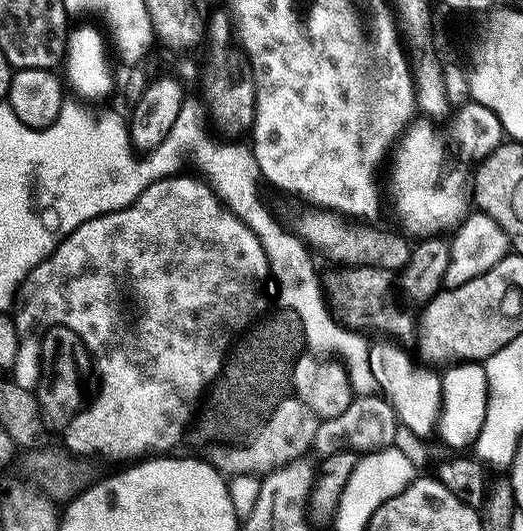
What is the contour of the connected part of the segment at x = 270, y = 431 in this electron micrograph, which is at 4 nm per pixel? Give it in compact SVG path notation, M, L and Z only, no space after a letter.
M284 396L273 410L265 415L263 422L266 423L247 442L242 442L239 446L212 447L208 455L210 465L215 466L223 476L238 474L265 476L271 470L293 463L296 458L294 456L298 452L309 449L319 419L315 418L314 413L307 409L298 398Z

